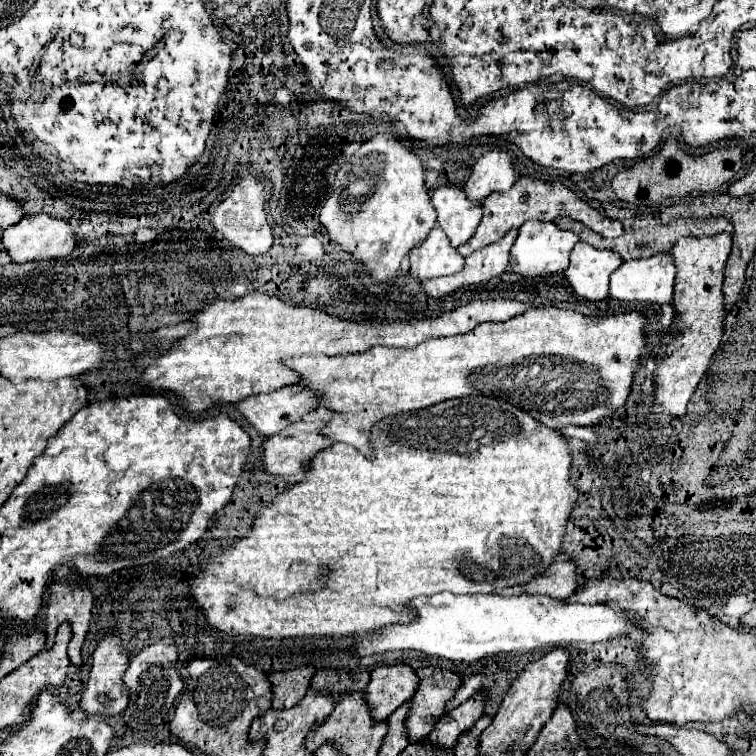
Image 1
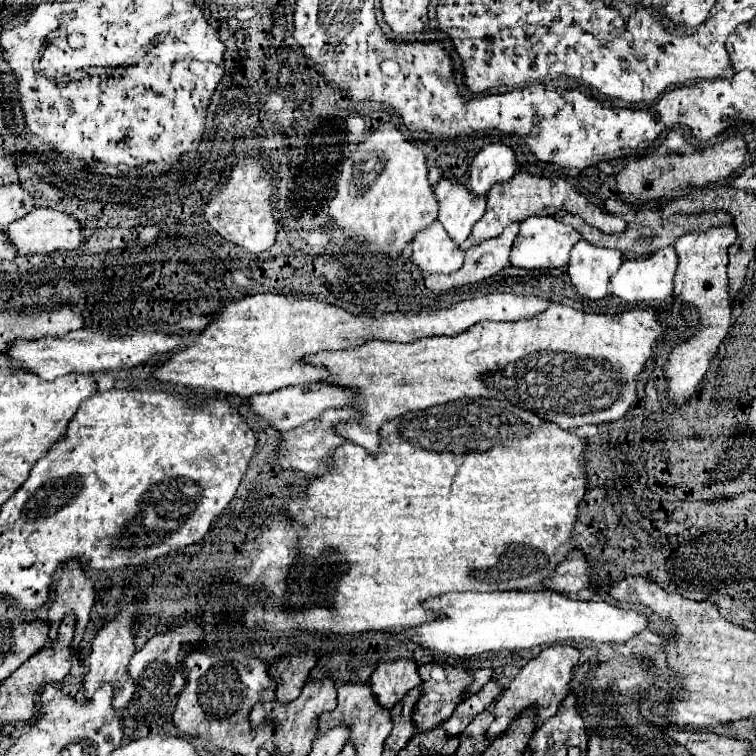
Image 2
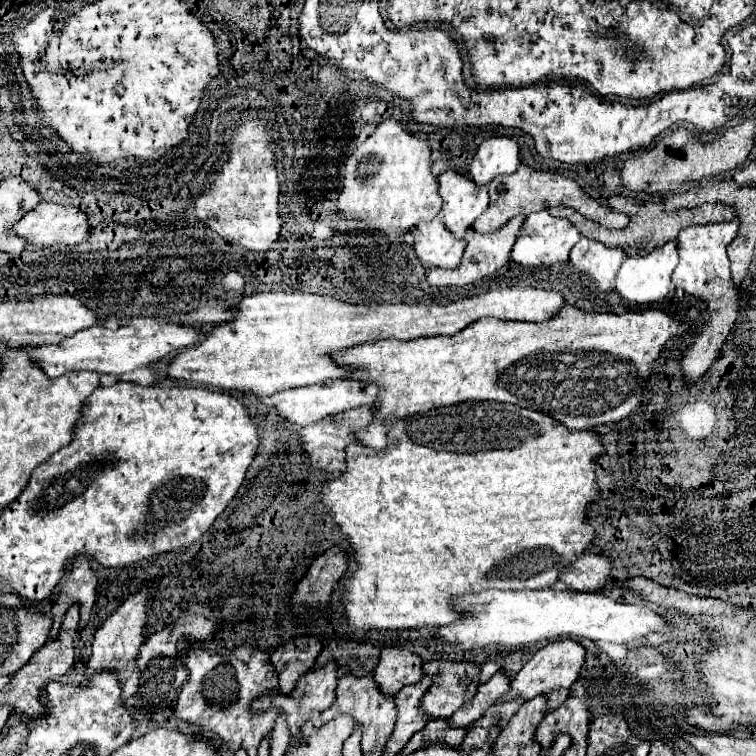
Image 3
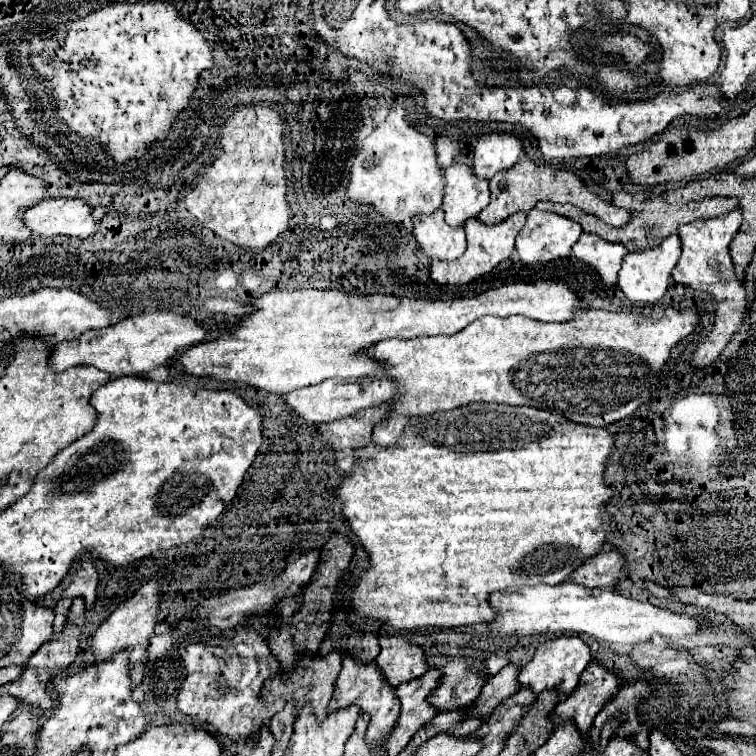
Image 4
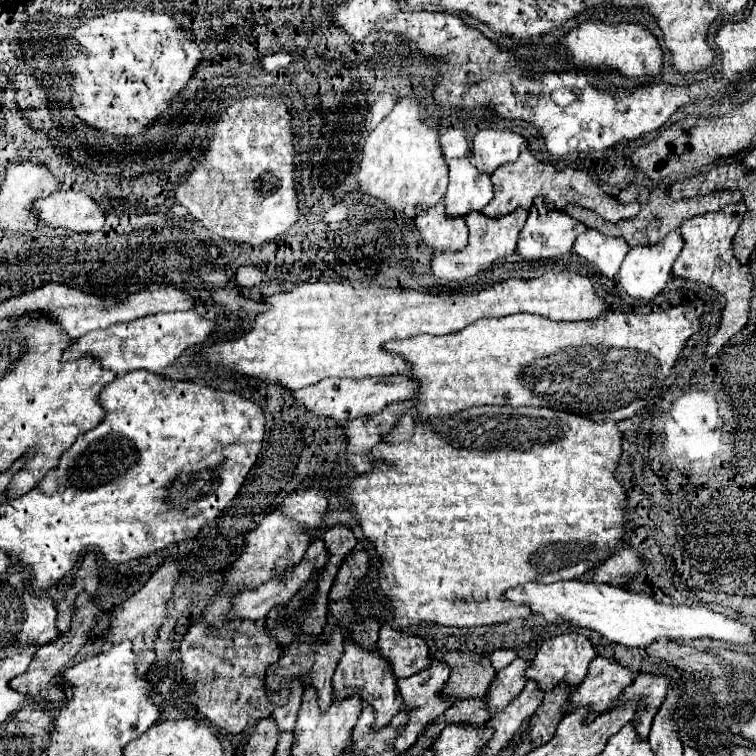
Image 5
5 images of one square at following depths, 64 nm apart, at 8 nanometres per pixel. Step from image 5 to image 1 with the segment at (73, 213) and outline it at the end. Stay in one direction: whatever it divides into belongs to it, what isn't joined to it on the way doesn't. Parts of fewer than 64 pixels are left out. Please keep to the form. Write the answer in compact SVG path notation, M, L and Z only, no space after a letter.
M42 212L36 216L26 216L12 228L6 228L2 234L2 246L8 250L14 262L26 262L68 256L76 248L76 238L72 236L72 228L68 228L68 220L60 220Z

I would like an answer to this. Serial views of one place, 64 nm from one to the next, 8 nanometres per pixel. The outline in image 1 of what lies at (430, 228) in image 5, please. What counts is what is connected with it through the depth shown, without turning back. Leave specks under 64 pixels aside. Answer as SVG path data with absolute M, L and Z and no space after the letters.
M434 226L430 236L410 252L410 272L416 280L424 282L438 276L456 274L464 268L464 258L452 248L448 236L440 226Z

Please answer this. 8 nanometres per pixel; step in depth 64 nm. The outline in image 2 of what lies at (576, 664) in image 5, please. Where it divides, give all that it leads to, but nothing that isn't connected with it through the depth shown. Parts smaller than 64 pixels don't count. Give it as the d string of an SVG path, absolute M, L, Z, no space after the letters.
M554 644L546 650L542 650L536 658L532 658L520 672L518 676L510 682L510 686L504 690L504 694L500 696L500 700L496 700L492 704L492 712L496 716L496 720L490 724L486 736L490 740L494 740L496 736L500 736L502 732L506 732L506 728L510 726L510 722L514 720L514 716L518 712L522 712L528 706L536 706L538 708L538 722L536 726L540 726L546 718L554 716L558 706L562 704L562 700L566 698L568 690L570 690L570 680L572 680L572 670L576 668L580 660L580 650L570 646L570 644Z

